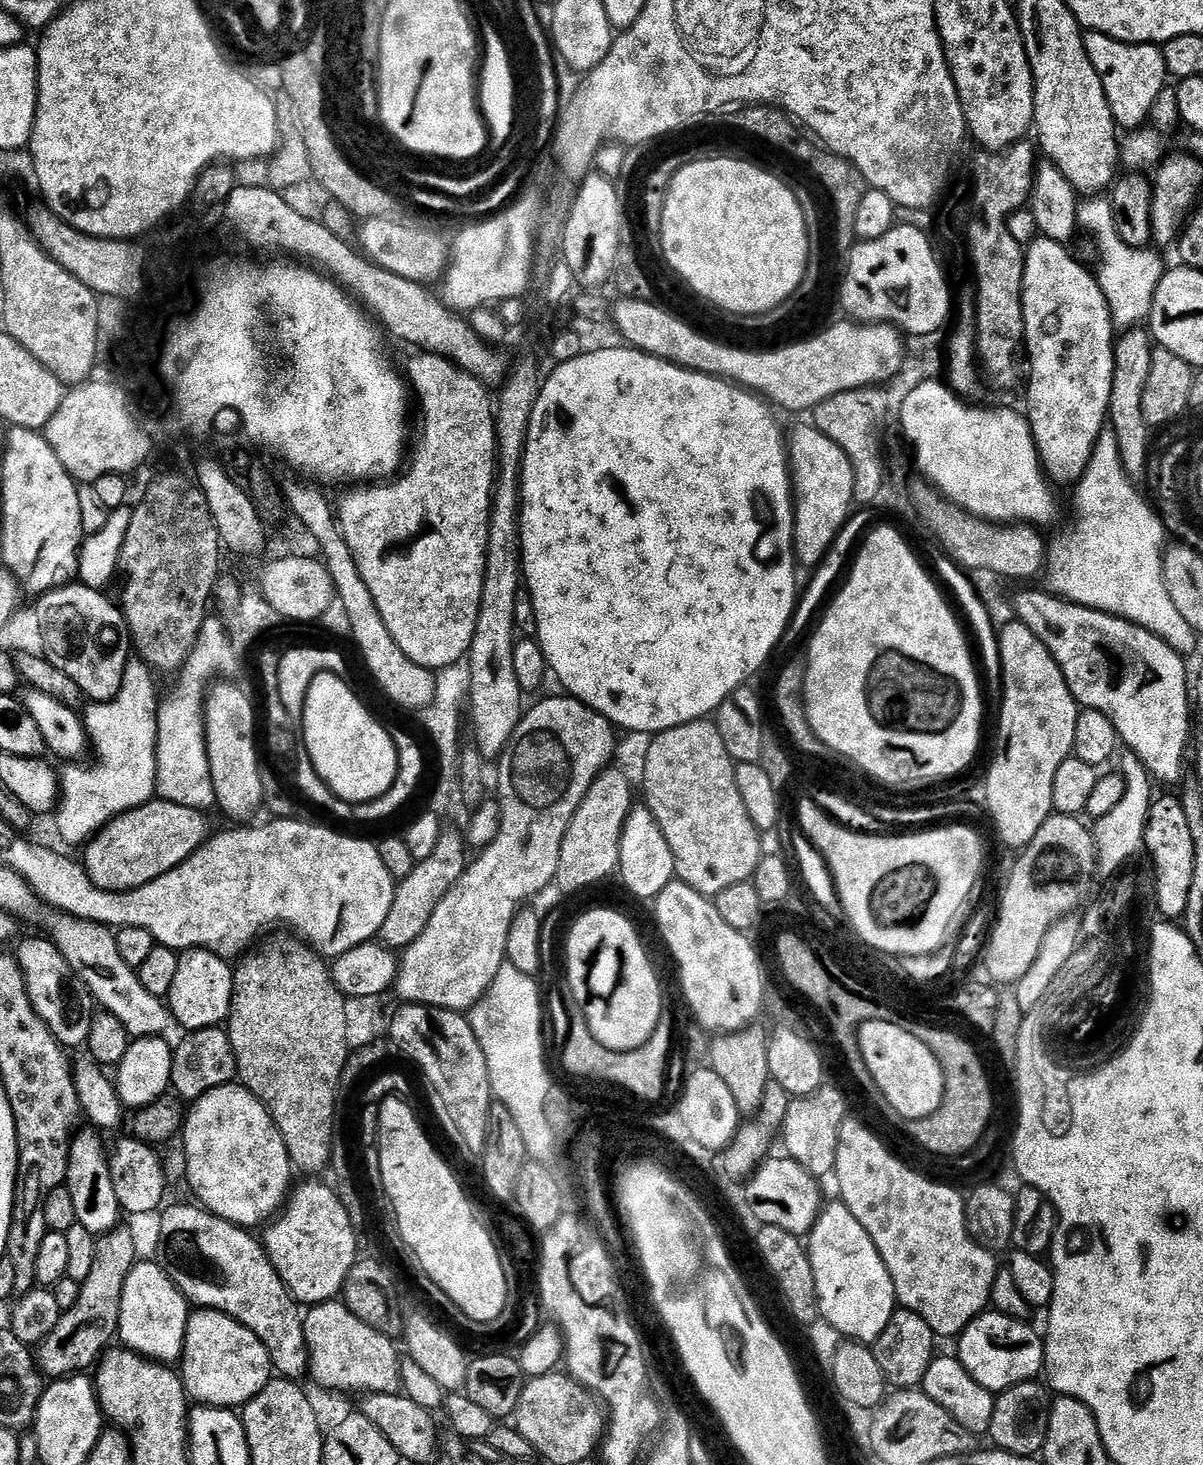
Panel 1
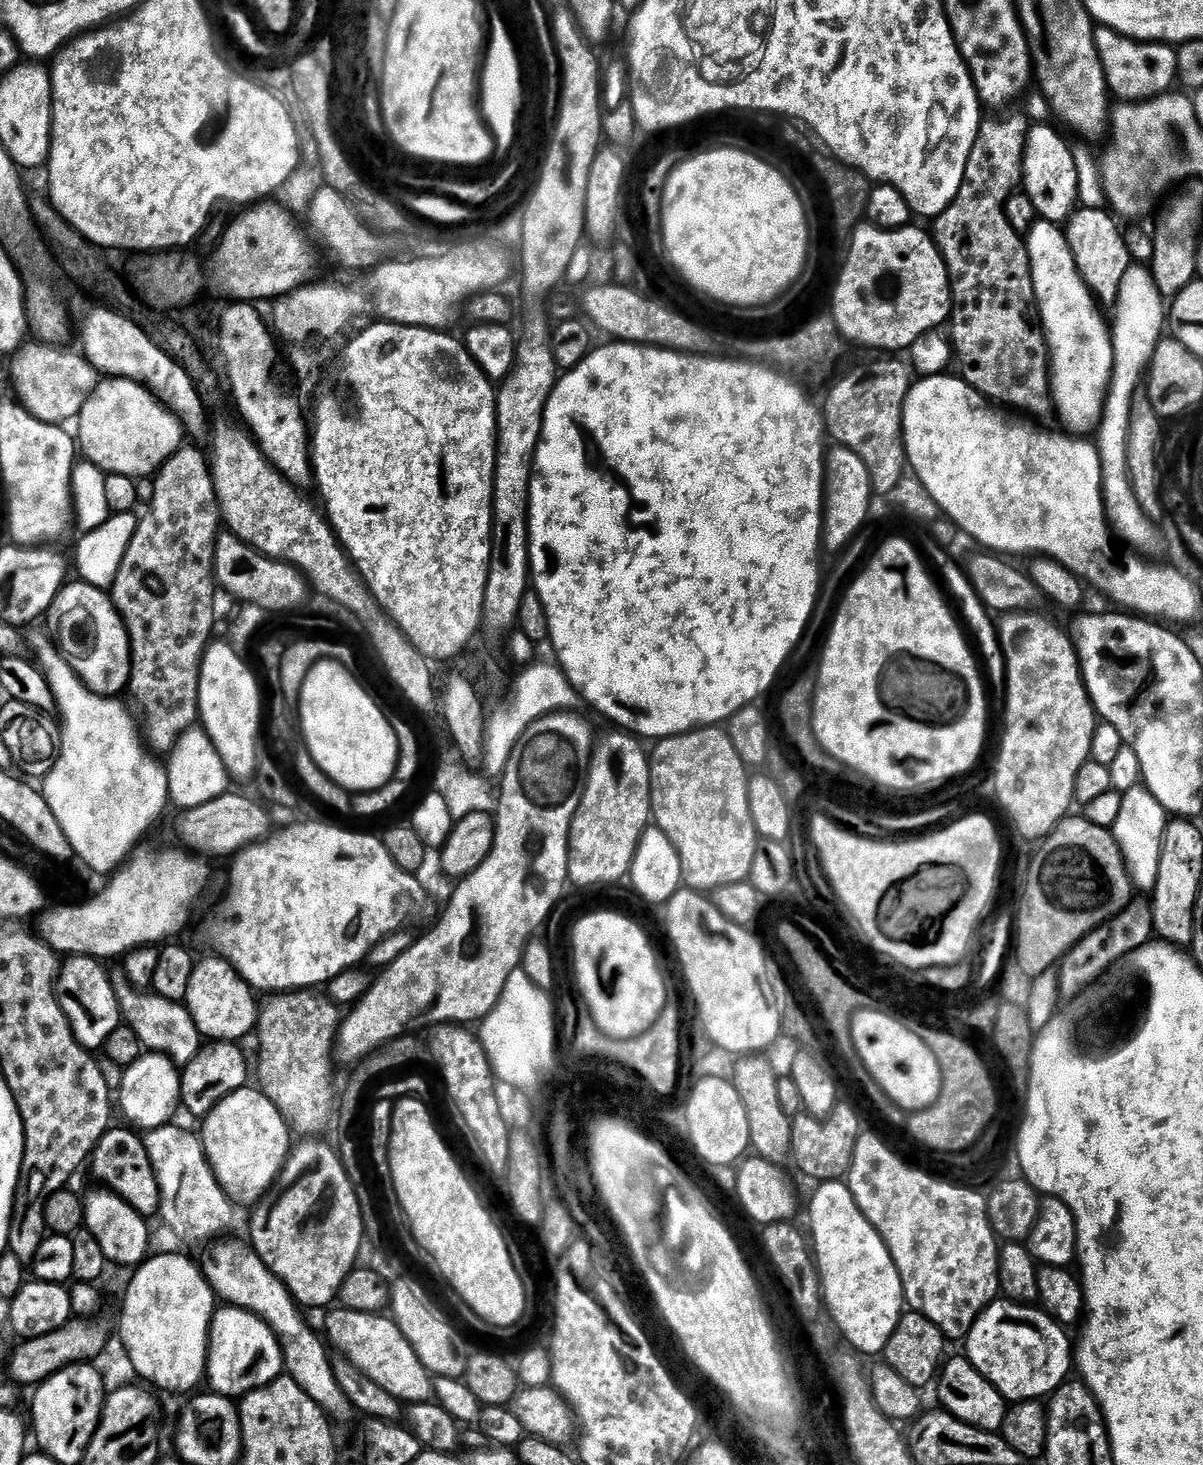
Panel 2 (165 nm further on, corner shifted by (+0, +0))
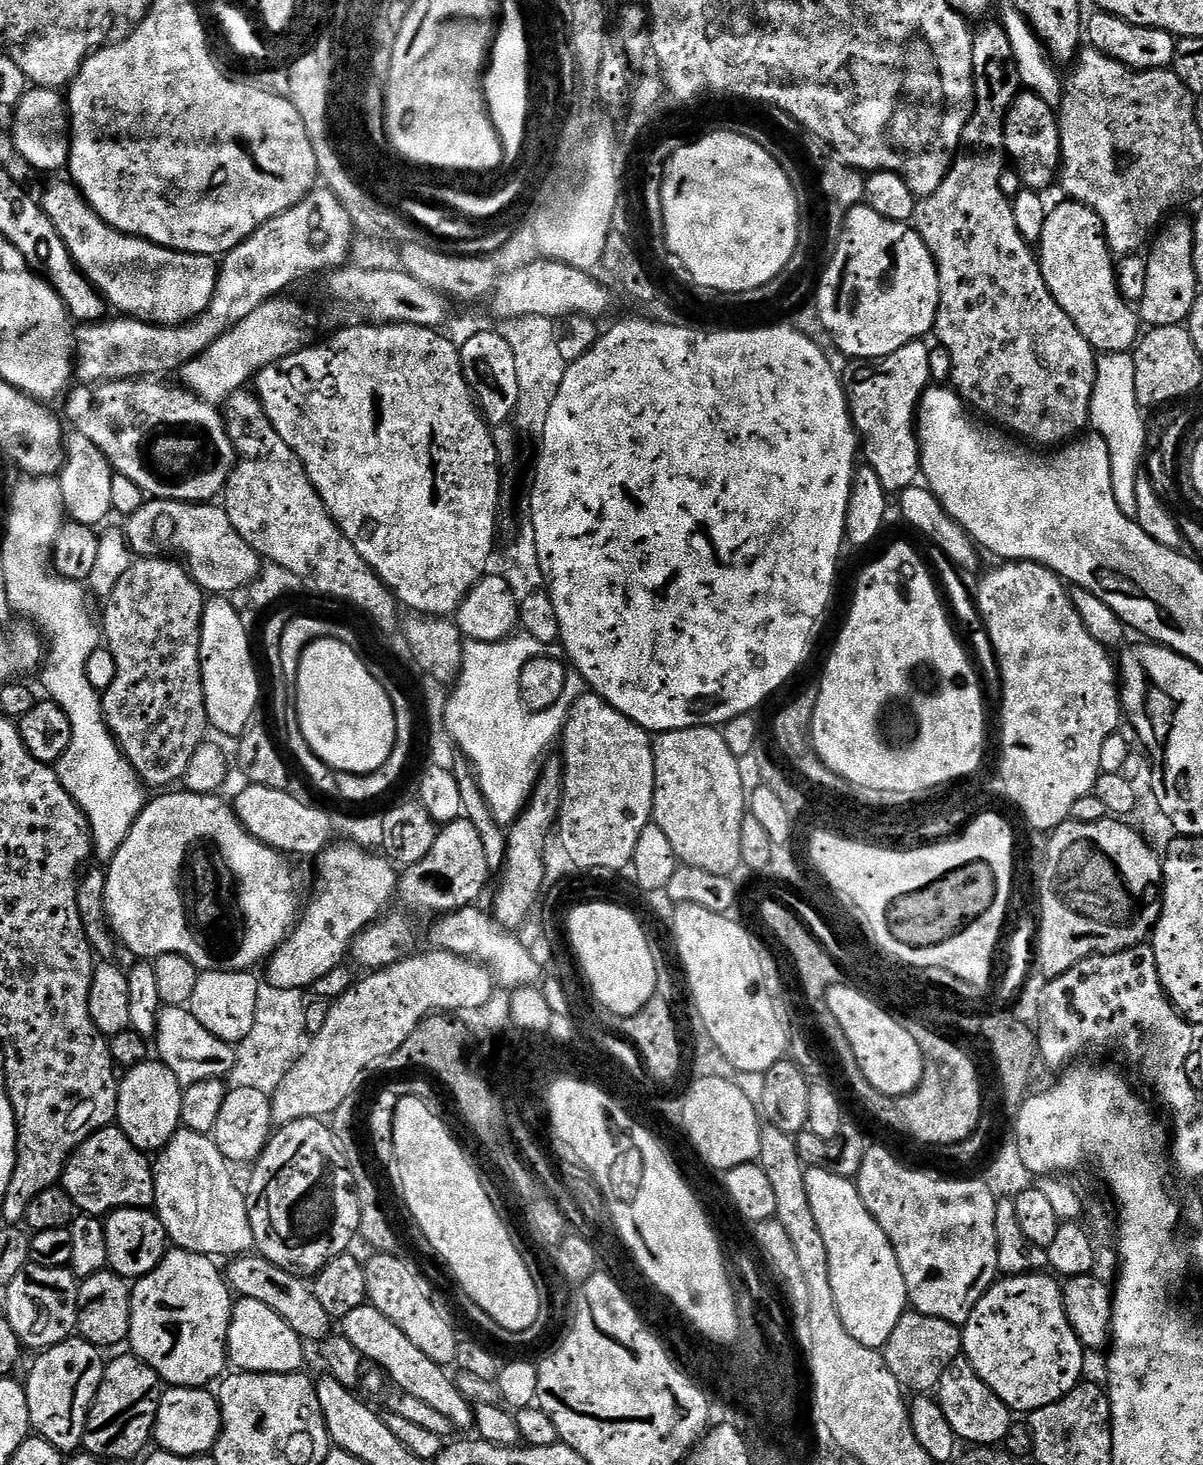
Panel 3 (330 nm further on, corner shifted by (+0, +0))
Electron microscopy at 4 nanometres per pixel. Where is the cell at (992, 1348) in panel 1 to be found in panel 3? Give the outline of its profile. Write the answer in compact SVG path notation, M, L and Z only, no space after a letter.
M1025 1274L1023 1276L1004 1276L997 1279L996 1283L991 1288L987 1289L973 1303L966 1319L962 1324L962 1356L966 1363L976 1372L976 1377L1002 1401L1007 1408L1013 1413L1025 1412L1031 1414L1037 1412L1040 1408L1050 1406L1054 1402L1058 1402L1066 1393L1077 1384L1081 1383L1082 1376L1080 1371L1084 1368L1084 1355L1086 1349L1080 1344L1075 1331L1071 1328L1070 1322L1067 1320L1067 1315L1064 1313L1064 1304L1061 1297L1061 1285L1052 1281L1048 1274Z

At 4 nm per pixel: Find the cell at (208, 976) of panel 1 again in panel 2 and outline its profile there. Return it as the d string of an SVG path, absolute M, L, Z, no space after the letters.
M213 957L202 961L199 959L193 965L184 1004L201 1037L212 1042L238 1042L247 1033L249 1035L255 1029L258 1019L258 1004L254 1002L253 989L241 979L239 974L232 968L232 965L223 957Z

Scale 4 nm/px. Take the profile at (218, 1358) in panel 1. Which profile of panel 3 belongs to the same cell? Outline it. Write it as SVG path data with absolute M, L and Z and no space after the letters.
M240 1298L232 1305L228 1327L228 1364L242 1372L286 1374L299 1372L304 1364L305 1341L270 1306L254 1302L254 1298Z

